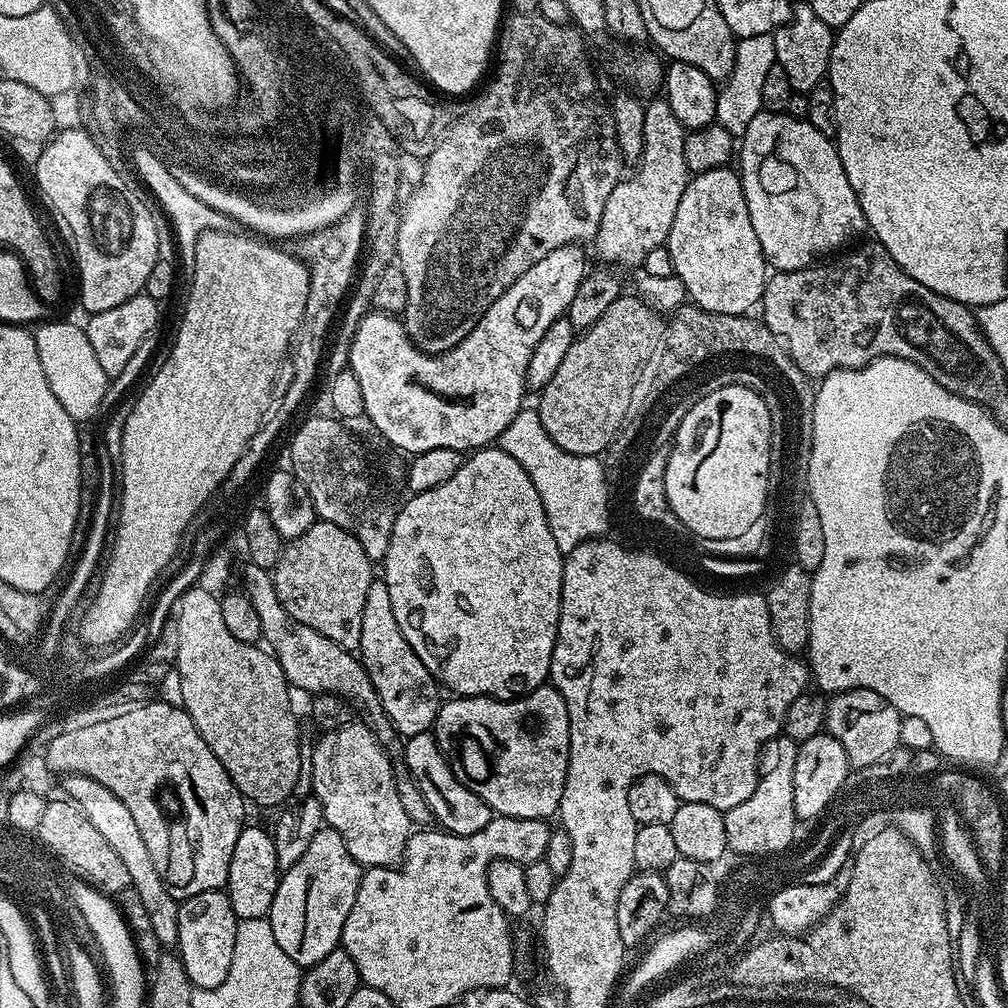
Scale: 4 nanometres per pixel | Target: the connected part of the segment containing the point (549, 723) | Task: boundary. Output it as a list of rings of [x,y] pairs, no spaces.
[[[551,686],[535,688],[533,692],[527,692],[514,700],[493,700],[491,696],[461,696],[448,699],[441,703],[438,719],[460,720],[460,724],[468,724],[468,732],[484,740],[484,748],[492,752],[492,764],[496,764],[496,780],[492,780],[488,788],[480,788],[482,802],[490,805],[493,813],[498,816],[539,820],[555,817],[560,811],[570,754],[568,711],[558,689]]]

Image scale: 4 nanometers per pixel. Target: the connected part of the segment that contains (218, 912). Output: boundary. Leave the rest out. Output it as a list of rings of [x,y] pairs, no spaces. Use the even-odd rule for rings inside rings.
[[[227,891],[194,894],[189,900],[179,901],[178,955],[193,989],[217,988],[230,974],[230,961],[234,958],[234,938],[238,923],[234,906],[230,906]]]

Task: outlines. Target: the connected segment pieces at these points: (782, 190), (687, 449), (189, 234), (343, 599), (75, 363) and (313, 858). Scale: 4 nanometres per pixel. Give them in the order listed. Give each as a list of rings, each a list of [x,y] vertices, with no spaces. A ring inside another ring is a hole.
[[[760,111],[746,126],[746,134],[740,137],[738,160],[739,156],[738,174],[743,182],[750,222],[762,246],[765,263],[773,271],[793,272],[811,267],[818,259],[847,247],[848,242],[867,231],[865,216],[842,167],[835,141],[814,129],[807,119],[794,119],[787,112]]]
[[[723,388],[714,390],[697,402],[681,420],[675,436],[670,441],[668,452],[668,465],[666,466],[666,498],[670,502],[670,510],[680,519],[685,527],[692,532],[693,537],[701,541],[709,536],[736,536],[736,532],[744,532],[752,520],[756,520],[756,512],[760,512],[760,500],[764,500],[764,464],[768,464],[768,412],[763,412],[758,394],[753,391],[744,392],[744,388]]]
[[[143,146],[137,147],[134,154],[134,166],[141,180],[148,186],[165,214],[168,216],[176,242],[180,250],[180,258],[184,264],[185,273],[190,274],[195,268],[195,254],[197,250],[197,240],[204,232],[230,232],[236,233],[240,230],[240,225],[210,206],[206,206],[200,199],[186,191],[166,166],[166,163],[159,159],[152,150]]]
[[[317,519],[298,538],[283,545],[274,569],[276,597],[299,624],[318,630],[330,642],[349,650],[359,649],[362,638],[362,609],[366,607],[366,590],[374,579],[373,561],[358,546],[358,538],[334,522]]]
[[[56,320],[53,324],[41,323],[40,329],[35,329],[36,345],[38,346],[38,362],[42,362],[42,374],[46,374],[46,382],[50,382],[50,390],[58,402],[62,402],[62,410],[70,414],[70,418],[77,422],[92,422],[100,412],[100,407],[105,406],[107,401],[107,388],[110,385],[110,377],[106,370],[102,370],[102,365],[98,363],[98,358],[94,354],[94,349],[90,347],[90,338],[84,333],[83,327],[78,323],[67,324],[64,320]]]
[[[327,826],[314,834],[306,854],[281,875],[280,885],[266,919],[270,922],[270,930],[274,930],[278,946],[282,946],[282,950],[286,950],[286,954],[290,954],[290,958],[294,958],[294,962],[302,970],[313,968],[318,962],[322,962],[322,958],[326,958],[326,954],[341,947],[342,926],[346,922],[346,914],[350,914],[350,906],[354,906],[356,901],[361,875],[362,865],[352,857],[350,850],[346,850],[342,834]]]

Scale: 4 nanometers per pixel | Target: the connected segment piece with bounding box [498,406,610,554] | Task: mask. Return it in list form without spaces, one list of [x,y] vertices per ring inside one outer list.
[[[531,406],[521,408],[514,422],[502,430],[498,447],[530,474],[530,482],[534,482],[534,490],[538,490],[538,498],[542,498],[542,510],[546,510],[550,534],[554,534],[560,552],[573,552],[587,540],[599,537],[599,530],[603,527],[604,496],[610,492],[600,456],[579,456],[562,450],[562,446],[546,434],[539,411]]]

